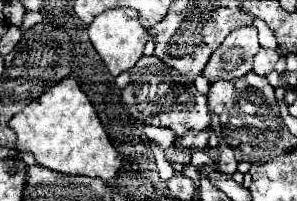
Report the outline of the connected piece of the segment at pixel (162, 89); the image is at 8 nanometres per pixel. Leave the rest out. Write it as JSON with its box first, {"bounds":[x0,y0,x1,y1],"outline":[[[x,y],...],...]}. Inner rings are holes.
{"bounds":[122,57,210,137],"outline":[[[142,57],[130,69],[130,83],[122,91],[122,101],[126,103],[132,117],[146,125],[154,127],[168,127],[178,137],[184,137],[188,131],[204,131],[210,125],[206,97],[198,93],[198,89],[190,83],[184,83],[182,75],[162,65],[158,57]]]}

